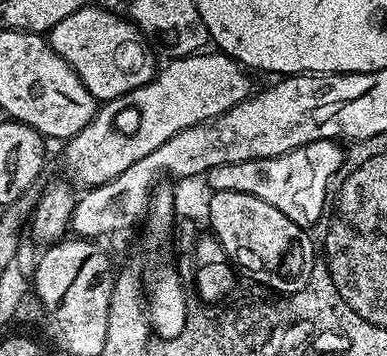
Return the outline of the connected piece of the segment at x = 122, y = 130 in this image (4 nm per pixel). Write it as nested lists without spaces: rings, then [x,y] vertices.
[[[206,54],[169,60],[166,68],[163,71],[161,68],[153,79],[140,85],[140,89],[132,89],[120,97],[105,100],[90,123],[65,140],[69,182],[78,189],[104,185],[104,181],[120,177],[124,169],[148,157],[152,149],[160,149],[168,137],[176,137],[176,133],[192,125],[208,123],[240,105],[240,101],[250,98],[251,76],[240,64],[228,55]]]

